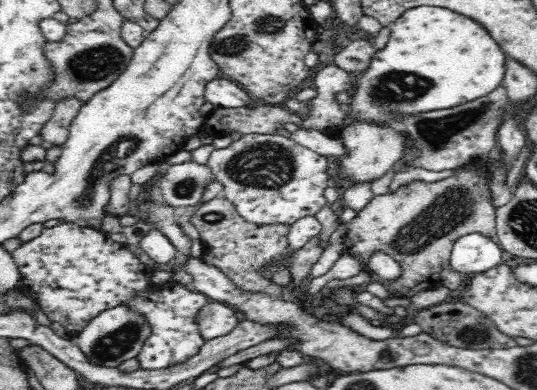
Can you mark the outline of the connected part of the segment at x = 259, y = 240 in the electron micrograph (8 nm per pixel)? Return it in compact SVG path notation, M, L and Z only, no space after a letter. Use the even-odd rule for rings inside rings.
M222 195L202 203L190 216L190 223L198 229L199 239L206 247L202 260L220 269L244 292L263 292L271 284L268 276L270 265L278 265L278 260L283 260L289 254L287 245L290 225L248 223L238 215L234 204Z

